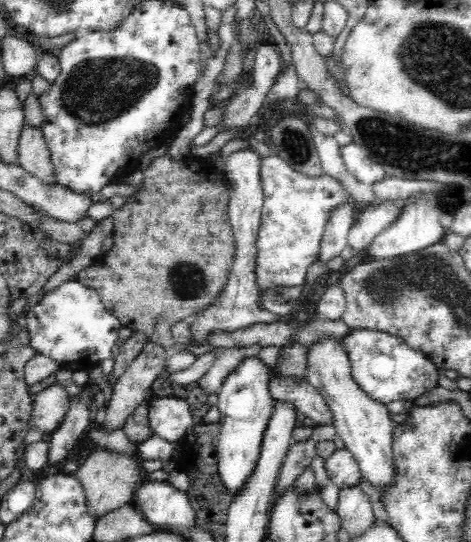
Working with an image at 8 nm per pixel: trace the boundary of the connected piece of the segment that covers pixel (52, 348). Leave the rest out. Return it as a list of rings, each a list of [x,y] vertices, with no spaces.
[[[77,279],[66,281],[57,289],[44,293],[26,309],[23,316],[30,335],[29,346],[33,347],[38,354],[55,359],[59,363],[62,373],[68,374],[79,369],[89,372],[102,359],[110,358],[112,347],[116,347],[118,331],[123,327],[118,318],[102,304],[97,291],[85,287]]]

